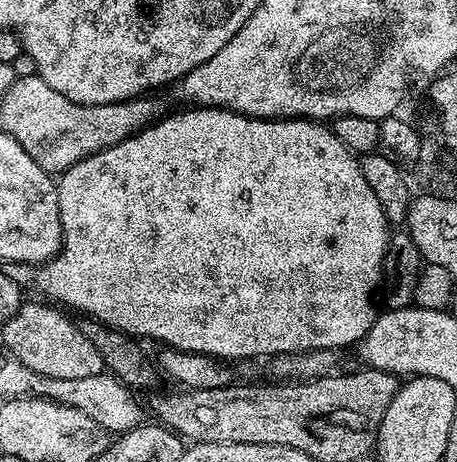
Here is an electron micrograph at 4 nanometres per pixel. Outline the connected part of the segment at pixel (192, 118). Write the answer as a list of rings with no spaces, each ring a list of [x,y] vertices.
[[[198,106],[196,108],[181,108],[178,114],[166,113],[157,119],[151,126],[146,126],[137,134],[132,134],[127,140],[115,144],[106,150],[95,152],[83,160],[79,160],[71,168],[67,168],[56,179],[57,195],[59,196],[59,216],[61,217],[61,250],[56,256],[47,262],[42,262],[36,267],[37,290],[42,299],[64,308],[66,311],[78,310],[86,314],[86,319],[100,322],[102,326],[110,326],[113,330],[120,330],[122,334],[141,338],[154,338],[161,342],[162,347],[174,350],[186,350],[192,354],[206,354],[218,360],[231,360],[227,358],[267,358],[284,354],[301,354],[310,350],[340,351],[340,346],[356,347],[361,339],[371,329],[372,324],[379,315],[379,307],[373,297],[378,297],[379,287],[383,282],[383,267],[385,264],[385,249],[389,243],[391,233],[390,223],[385,220],[385,209],[379,204],[375,192],[371,192],[371,184],[361,171],[361,164],[358,155],[352,154],[339,140],[339,136],[333,134],[328,125],[317,120],[308,118],[286,118],[278,120],[275,118],[248,118],[245,114],[236,114],[234,110],[222,110],[219,106]]]

